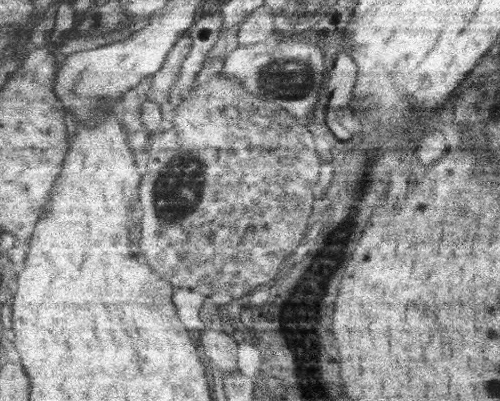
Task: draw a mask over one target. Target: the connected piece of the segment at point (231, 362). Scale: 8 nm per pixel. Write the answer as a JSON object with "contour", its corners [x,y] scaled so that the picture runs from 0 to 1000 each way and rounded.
{"contour":[[[412,820],[402,843],[414,888],[428,918],[452,933],[470,933],[478,923],[478,858],[448,825]]]}

